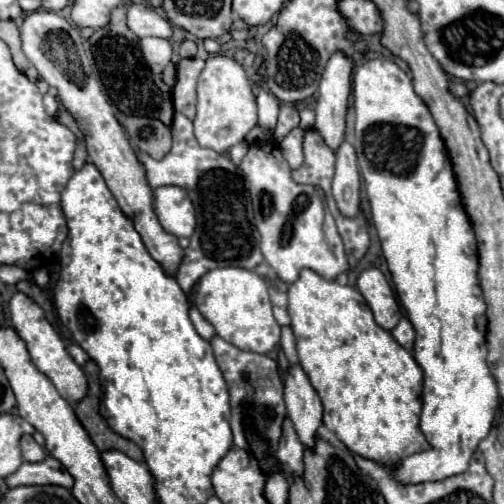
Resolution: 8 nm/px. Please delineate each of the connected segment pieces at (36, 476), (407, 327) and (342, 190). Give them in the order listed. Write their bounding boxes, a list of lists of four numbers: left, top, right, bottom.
[[6,456,74,488],[392,318,414,352],[332,140,360,216]]

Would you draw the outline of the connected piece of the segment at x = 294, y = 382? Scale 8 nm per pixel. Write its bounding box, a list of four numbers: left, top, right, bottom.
[284,366,322,450]

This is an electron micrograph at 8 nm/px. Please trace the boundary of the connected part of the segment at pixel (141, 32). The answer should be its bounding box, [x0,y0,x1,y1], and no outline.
[126,4,172,38]

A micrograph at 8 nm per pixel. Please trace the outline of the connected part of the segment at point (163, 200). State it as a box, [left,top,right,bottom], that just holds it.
[154,186,196,238]

